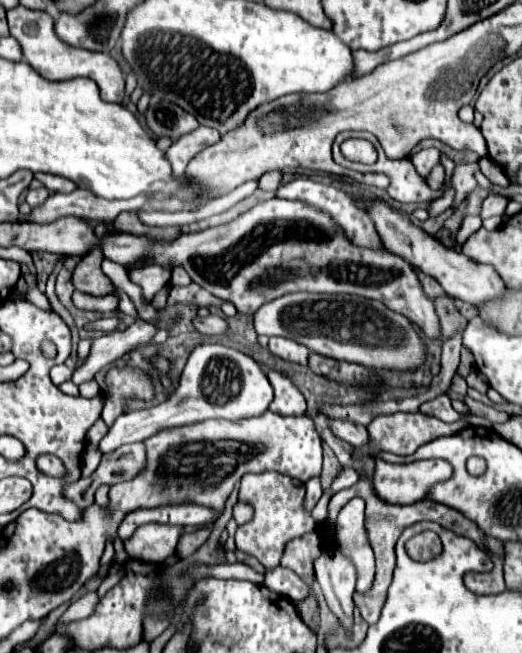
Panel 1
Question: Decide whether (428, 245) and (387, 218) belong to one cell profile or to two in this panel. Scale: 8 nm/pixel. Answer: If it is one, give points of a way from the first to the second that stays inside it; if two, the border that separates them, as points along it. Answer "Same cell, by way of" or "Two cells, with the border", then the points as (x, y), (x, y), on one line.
Same cell, by way of (408, 231)

